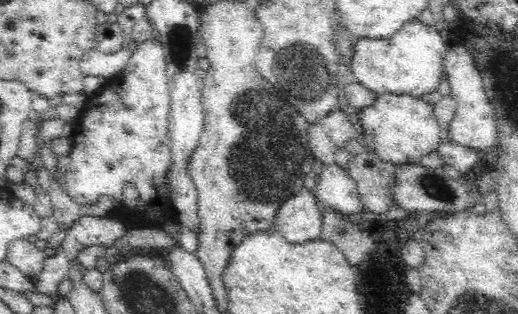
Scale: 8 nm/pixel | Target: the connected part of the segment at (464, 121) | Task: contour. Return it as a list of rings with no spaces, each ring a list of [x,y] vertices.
[[[460,46],[449,48],[443,58],[443,74],[450,83],[448,95],[454,99],[456,107],[454,118],[448,126],[447,139],[478,151],[478,154],[484,158],[490,148],[493,150],[499,146],[498,131],[494,122],[494,113],[490,110],[490,103],[486,102],[481,76],[474,68],[470,54]]]

